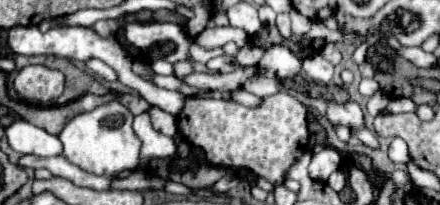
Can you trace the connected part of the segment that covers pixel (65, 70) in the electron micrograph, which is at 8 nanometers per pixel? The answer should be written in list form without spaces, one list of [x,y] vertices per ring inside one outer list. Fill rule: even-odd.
[[[42,56],[42,64],[60,70],[60,72],[64,74],[64,78],[66,78],[64,92],[60,94],[60,98],[56,100],[56,104],[72,102],[72,100],[80,98],[80,96],[86,94],[86,92],[92,92],[92,94],[106,94],[106,92],[108,92],[100,82],[96,82],[96,80],[94,80],[90,74],[86,74],[84,70],[74,68],[66,58]]]

